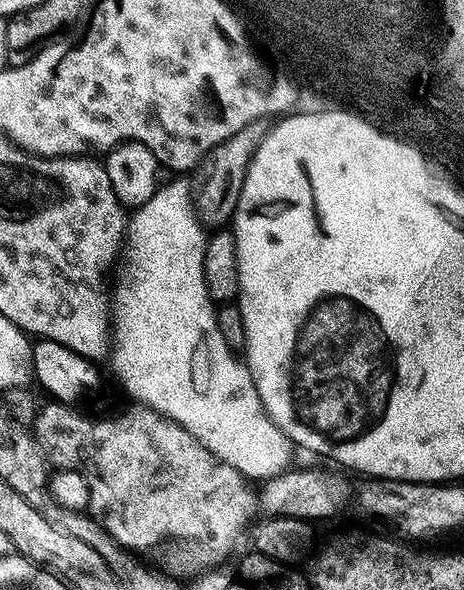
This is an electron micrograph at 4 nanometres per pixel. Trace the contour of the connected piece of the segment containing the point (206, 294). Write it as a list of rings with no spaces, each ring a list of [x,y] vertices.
[[[173,178],[170,184],[162,183],[157,192],[145,205],[138,207],[131,216],[131,231],[127,236],[127,256],[129,261],[125,264],[125,277],[115,284],[115,293],[111,298],[111,361],[113,360],[113,372],[117,375],[119,383],[125,387],[125,392],[130,396],[130,401],[140,402],[147,408],[153,408],[169,420],[174,420],[183,430],[187,430],[211,454],[215,454],[223,462],[235,466],[246,478],[253,482],[264,482],[272,476],[280,476],[282,472],[290,467],[295,453],[295,445],[286,436],[280,426],[272,420],[265,412],[263,402],[259,398],[259,390],[253,381],[253,375],[249,372],[249,366],[244,359],[239,358],[238,353],[227,344],[217,321],[218,305],[213,295],[209,292],[207,278],[205,277],[205,245],[207,243],[207,228],[203,223],[196,207],[195,192],[185,178]]]

